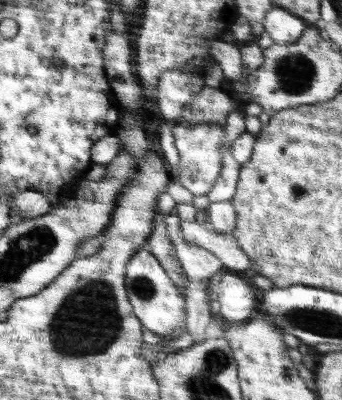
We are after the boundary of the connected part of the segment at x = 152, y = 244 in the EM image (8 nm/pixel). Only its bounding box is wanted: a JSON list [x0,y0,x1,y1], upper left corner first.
[145,214,188,293]

